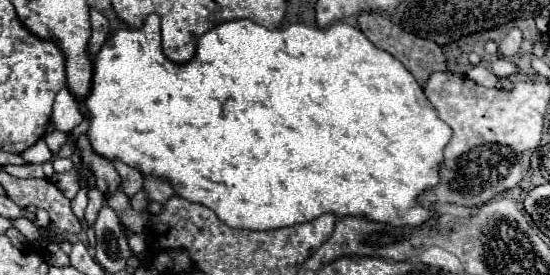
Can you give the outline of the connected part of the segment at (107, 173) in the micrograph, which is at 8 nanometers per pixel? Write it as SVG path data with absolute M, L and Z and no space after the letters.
M81 135L79 141L77 141L79 149L81 149L81 159L93 169L93 175L95 175L95 183L97 183L97 189L103 191L103 195L109 195L113 193L119 185L121 185L121 179L119 179L119 173L115 171L113 163L101 155L97 155L93 149L91 149L91 143L87 141L87 135Z

